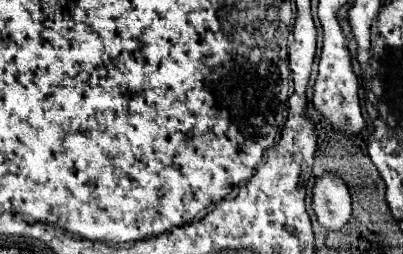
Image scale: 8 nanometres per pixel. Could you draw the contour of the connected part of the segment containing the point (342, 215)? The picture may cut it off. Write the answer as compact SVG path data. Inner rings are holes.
M324 172L316 178L312 190L312 208L318 222L328 231L340 230L352 214L348 186L336 172Z

